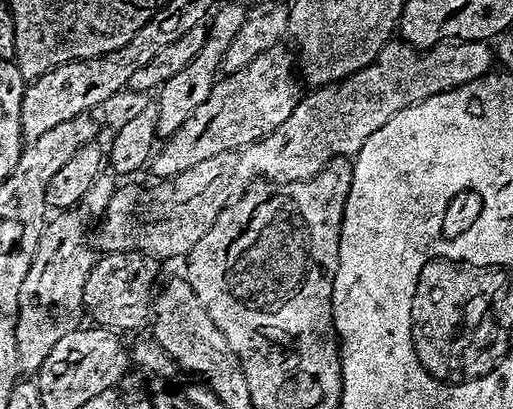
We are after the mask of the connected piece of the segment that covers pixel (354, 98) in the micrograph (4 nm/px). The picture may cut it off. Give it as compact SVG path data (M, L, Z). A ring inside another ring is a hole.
M390 40L379 52L379 56L375 56L375 60L371 64L367 64L367 68L363 68L354 74L348 74L348 76L342 78L340 82L331 82L327 86L319 86L310 89L308 92L302 93L301 101L298 102L295 112L291 112L291 116L287 116L287 120L283 120L283 124L279 124L279 128L275 128L275 132L271 132L266 138L260 138L258 142L252 142L249 146L244 146L238 150L224 150L223 152L219 152L219 156L211 156L211 160L199 160L199 164L195 164L191 168L179 172L174 178L162 178L154 181L152 183L154 186L118 185L105 206L104 214L100 215L98 222L101 223L97 226L97 235L92 235L92 245L96 247L101 254L114 254L115 252L138 250L141 254L148 254L149 257L158 260L164 260L164 258L177 258L180 254L181 257L188 255L189 250L195 248L195 244L199 244L199 240L203 240L207 228L211 228L211 224L215 224L219 212L230 209L230 207L240 199L241 195L254 185L253 181L255 181L256 178L278 178L278 183L281 184L287 182L303 182L308 178L314 178L332 158L355 156L360 152L363 148L363 144L367 144L367 140L375 132L379 132L379 128L383 128L383 124L387 124L387 120L391 120L391 116L395 116L395 112L403 112L403 108L407 108L411 104L419 104L423 100L427 100L427 96L435 96L439 92L447 92L451 88L462 86L476 78L482 78L485 74L490 73L490 71L494 69L494 66L495 54L488 41L459 42L454 40L451 42L440 42L434 46L418 48L409 45L409 43L404 40Z

